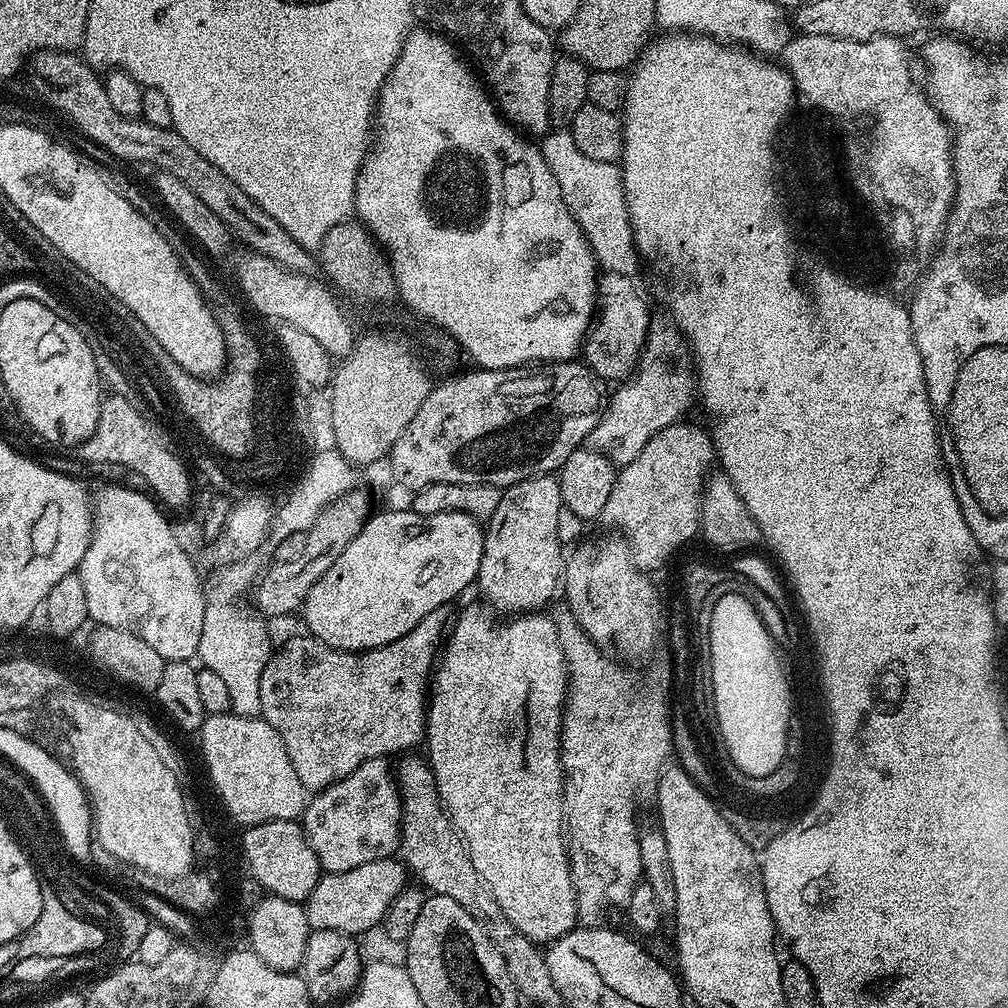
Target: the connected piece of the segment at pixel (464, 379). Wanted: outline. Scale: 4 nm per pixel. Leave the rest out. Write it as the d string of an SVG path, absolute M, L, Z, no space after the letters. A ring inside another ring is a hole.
M541 362L518 368L493 368L491 370L472 371L476 372L464 372L461 376L456 376L453 380L446 381L445 384L437 383L433 387L432 393L422 402L422 406L418 406L418 414L414 414L414 418L410 418L410 426L406 426L406 430L402 430L398 442L394 442L390 453L392 476L402 487L408 488L407 490L419 490L430 486L434 482L492 484L495 488L503 490L531 476L555 473L564 465L566 458L570 458L573 450L581 447L582 438L587 438L594 430L594 426L598 426L598 422L604 417L604 409L606 407L605 385L600 377L595 376L588 369L588 365L583 362Z

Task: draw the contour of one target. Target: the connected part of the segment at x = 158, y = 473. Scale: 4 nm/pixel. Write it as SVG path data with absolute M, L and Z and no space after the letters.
M112 394L109 397L109 400L107 397L101 403L94 434L90 434L90 438L86 438L78 446L81 458L88 464L117 464L120 468L129 468L134 475L141 476L148 483L147 491L169 513L184 512L191 504L193 507L194 483L175 451L169 445L167 448L164 445L167 443L161 437L148 432L149 428L145 427L144 421L129 408L126 396Z

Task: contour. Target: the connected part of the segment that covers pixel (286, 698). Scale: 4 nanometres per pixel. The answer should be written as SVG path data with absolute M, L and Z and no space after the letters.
M457 590L451 592L450 594L446 594L446 598L442 598L437 604L434 606L430 606L426 611L418 616L418 618L414 618L414 622L403 632L400 637L398 637L394 642L390 642L386 646L382 646L381 648L373 648L370 652L362 652L359 654L353 654L350 652L339 652L338 650L334 650L333 648L326 647L325 644L321 644L319 640L313 638L311 635L303 634L304 636L299 636L296 632L288 632L285 636L277 635L275 639L272 641L272 645L270 646L270 650L266 654L266 658L262 658L262 670L258 672L258 698L260 699L260 712L273 724L278 730L278 734L282 738L282 746L286 746L286 754L290 754L290 762L294 762L294 770L298 770L298 778L302 778L302 786L305 790L308 791L309 797L319 798L323 796L324 792L330 788L330 786L334 786L337 782L339 782L342 778L346 778L350 775L354 770L358 770L358 766L362 766L362 762L366 762L366 758L370 758L370 754L374 754L375 752L387 752L389 750L401 750L400 748L404 748L407 744L420 744L429 739L430 736L430 691L434 686L434 679L438 674L438 667L442 662L442 655L446 650L446 643L448 642L450 635L452 634L454 625L460 618L460 614L464 610L464 598L466 602L466 596L463 591Z

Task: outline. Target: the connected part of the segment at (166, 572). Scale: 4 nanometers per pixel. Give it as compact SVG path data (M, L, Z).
M112 484L101 492L90 490L84 507L90 514L90 522L88 524L87 521L81 550L72 561L70 571L82 586L88 616L133 628L168 656L191 653L202 626L204 591L200 585L198 566L196 568L179 530L167 520L169 517L162 511L161 505L147 491L139 492L136 488L119 488Z

